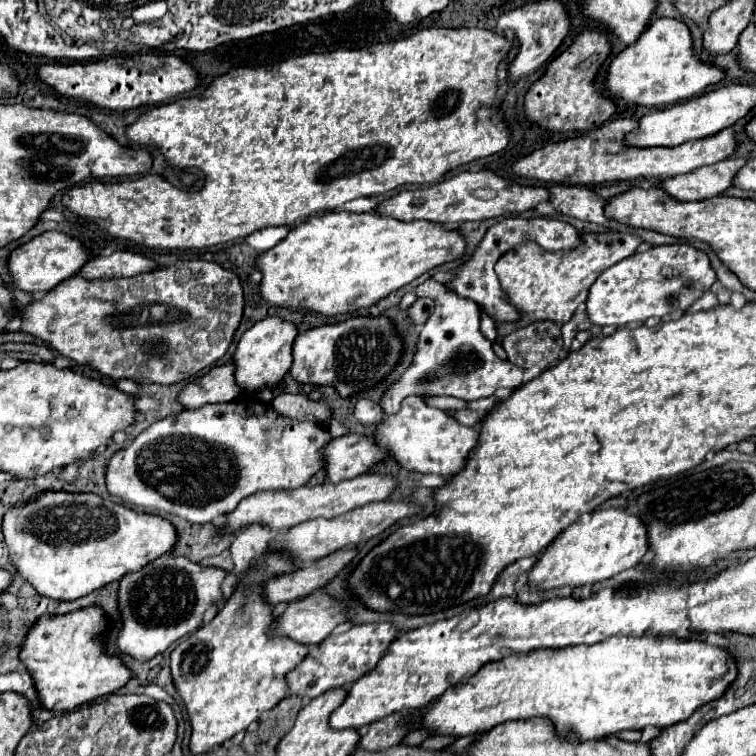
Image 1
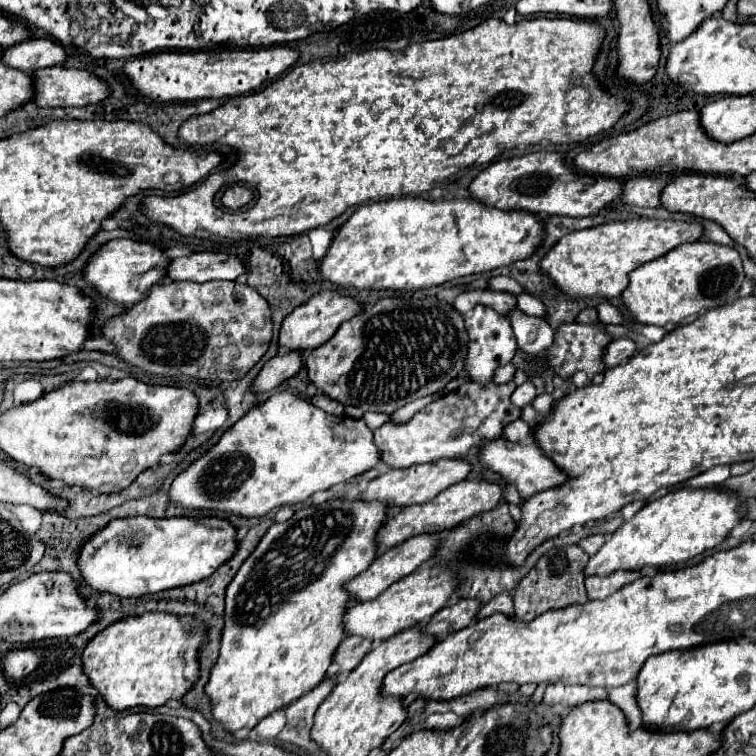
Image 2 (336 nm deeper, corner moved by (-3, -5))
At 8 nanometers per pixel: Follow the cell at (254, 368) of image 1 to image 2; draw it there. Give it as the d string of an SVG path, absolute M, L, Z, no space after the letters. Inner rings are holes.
M321 291L313 295L305 305L299 305L297 309L293 309L289 317L285 317L285 323L281 325L281 331L279 331L279 347L289 351L309 351L309 349L313 351L325 341L329 341L337 331L337 327L345 319L351 319L355 313L359 313L359 303L355 303L351 297L339 295L335 291Z

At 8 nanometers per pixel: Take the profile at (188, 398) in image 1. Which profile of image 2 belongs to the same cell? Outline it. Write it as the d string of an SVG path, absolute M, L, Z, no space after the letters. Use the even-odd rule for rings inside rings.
M295 351L277 353L257 373L257 377L251 383L251 391L253 393L267 393L267 391L279 387L289 377L297 375L297 371L301 369L301 355L303 353L295 353Z

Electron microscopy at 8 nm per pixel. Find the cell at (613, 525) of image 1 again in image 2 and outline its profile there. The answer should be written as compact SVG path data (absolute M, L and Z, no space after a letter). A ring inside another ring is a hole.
M685 487L657 497L649 501L637 515L623 521L623 525L603 543L603 547L589 559L585 577L609 575L617 569L635 571L647 565L661 567L693 559L705 549L717 547L727 537L727 533L739 525L741 519L737 505L737 495L731 491L717 491L713 487Z

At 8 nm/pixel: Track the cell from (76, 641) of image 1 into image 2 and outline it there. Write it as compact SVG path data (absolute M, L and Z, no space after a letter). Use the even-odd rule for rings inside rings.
M159 611L123 617L87 641L81 655L83 673L89 677L91 685L99 691L99 697L115 711L125 711L137 705L159 707L169 699L181 699L197 681L199 677L197 651L199 645L205 641L205 629L207 629L205 623L201 623L195 617L177 617Z

